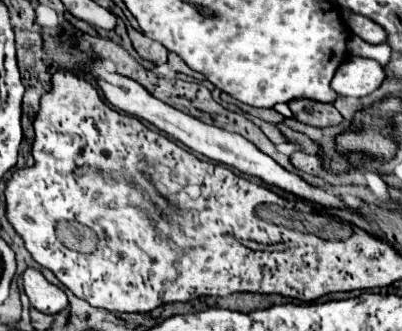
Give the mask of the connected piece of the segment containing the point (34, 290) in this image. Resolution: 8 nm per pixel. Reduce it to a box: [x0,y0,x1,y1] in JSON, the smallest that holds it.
[23,269,69,315]

